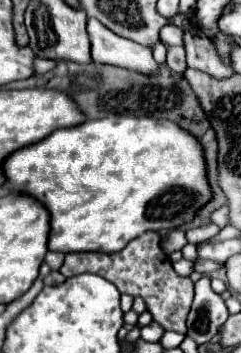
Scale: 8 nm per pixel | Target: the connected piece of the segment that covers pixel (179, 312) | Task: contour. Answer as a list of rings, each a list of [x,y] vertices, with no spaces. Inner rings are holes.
[[[148,231],[146,235],[130,241],[118,253],[68,253],[58,271],[64,277],[74,277],[80,273],[100,275],[114,283],[120,293],[142,297],[148,311],[152,313],[152,319],[166,331],[186,333],[186,317],[194,297],[194,283],[190,281],[190,277],[176,275],[170,259],[166,259],[160,249],[160,235],[154,231]]]

